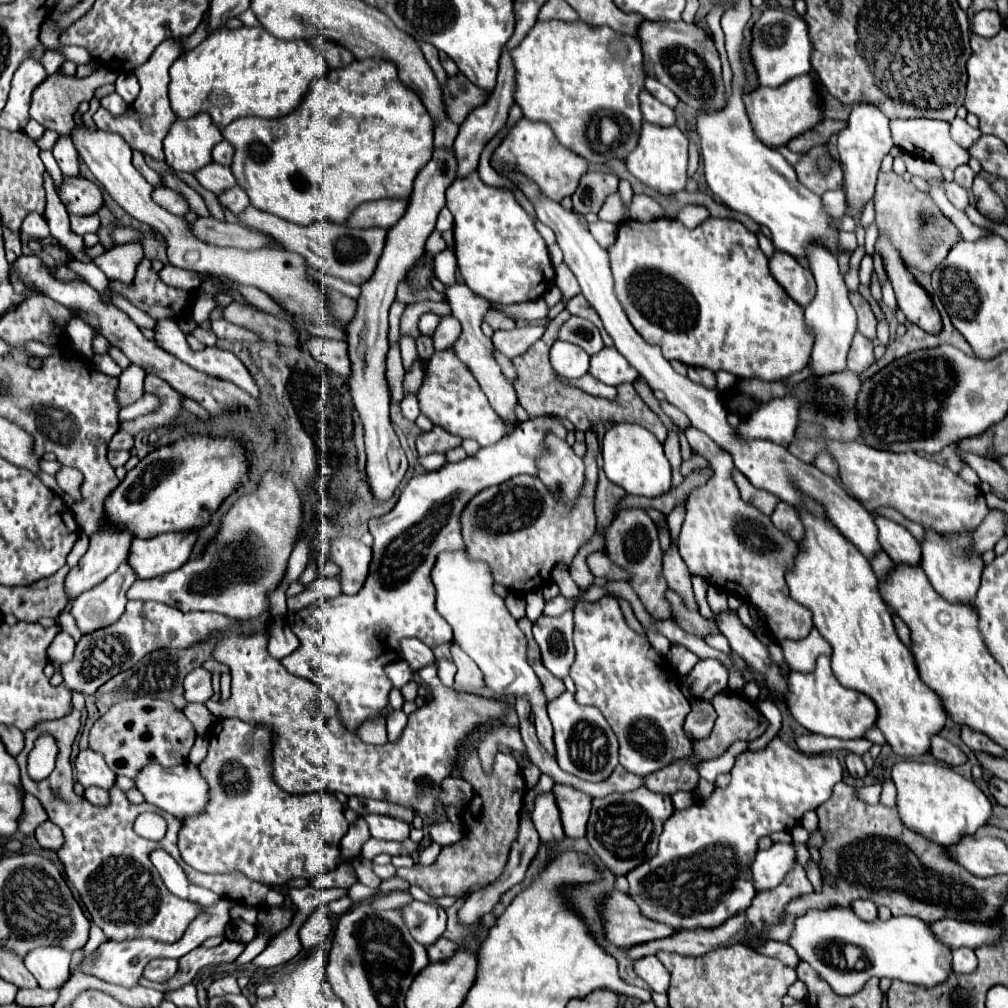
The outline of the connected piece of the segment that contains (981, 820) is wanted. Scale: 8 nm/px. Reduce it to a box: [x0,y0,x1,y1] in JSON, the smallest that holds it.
[893,761,991,845]

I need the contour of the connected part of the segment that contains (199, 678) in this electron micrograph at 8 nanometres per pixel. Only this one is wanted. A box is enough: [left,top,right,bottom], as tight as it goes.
[183,669,213,703]

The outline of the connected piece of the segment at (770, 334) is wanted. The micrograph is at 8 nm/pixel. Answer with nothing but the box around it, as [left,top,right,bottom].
[607,217,813,381]

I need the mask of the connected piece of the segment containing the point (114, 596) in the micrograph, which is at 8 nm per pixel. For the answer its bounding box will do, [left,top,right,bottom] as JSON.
[71,563,137,635]

